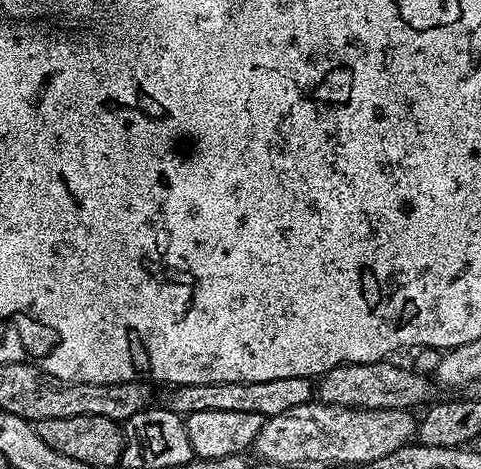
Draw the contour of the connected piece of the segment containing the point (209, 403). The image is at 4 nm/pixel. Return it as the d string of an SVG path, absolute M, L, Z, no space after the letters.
M307 376L298 378L274 378L274 382L206 382L205 384L178 384L167 389L163 407L187 417L206 410L234 410L238 414L258 414L270 417L285 413L296 406L311 401L314 384Z

